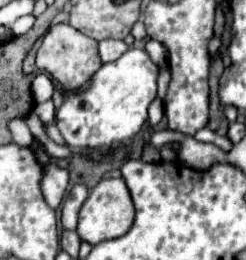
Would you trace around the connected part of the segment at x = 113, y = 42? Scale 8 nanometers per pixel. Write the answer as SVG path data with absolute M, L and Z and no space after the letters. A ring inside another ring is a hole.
M104 39L104 41L100 41L100 57L102 57L104 63L116 61L126 51L128 51L128 45L124 41L118 41L118 39Z

